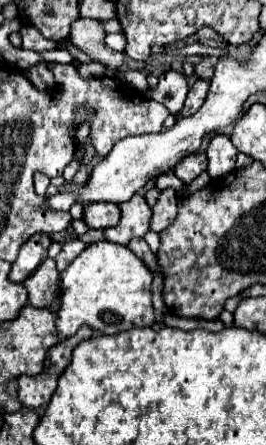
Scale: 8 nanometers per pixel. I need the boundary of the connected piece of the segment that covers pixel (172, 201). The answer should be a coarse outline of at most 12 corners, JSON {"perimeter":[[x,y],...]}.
{"perimeter":[[164,188],[152,208],[150,230],[162,232],[178,214],[174,188]]}

